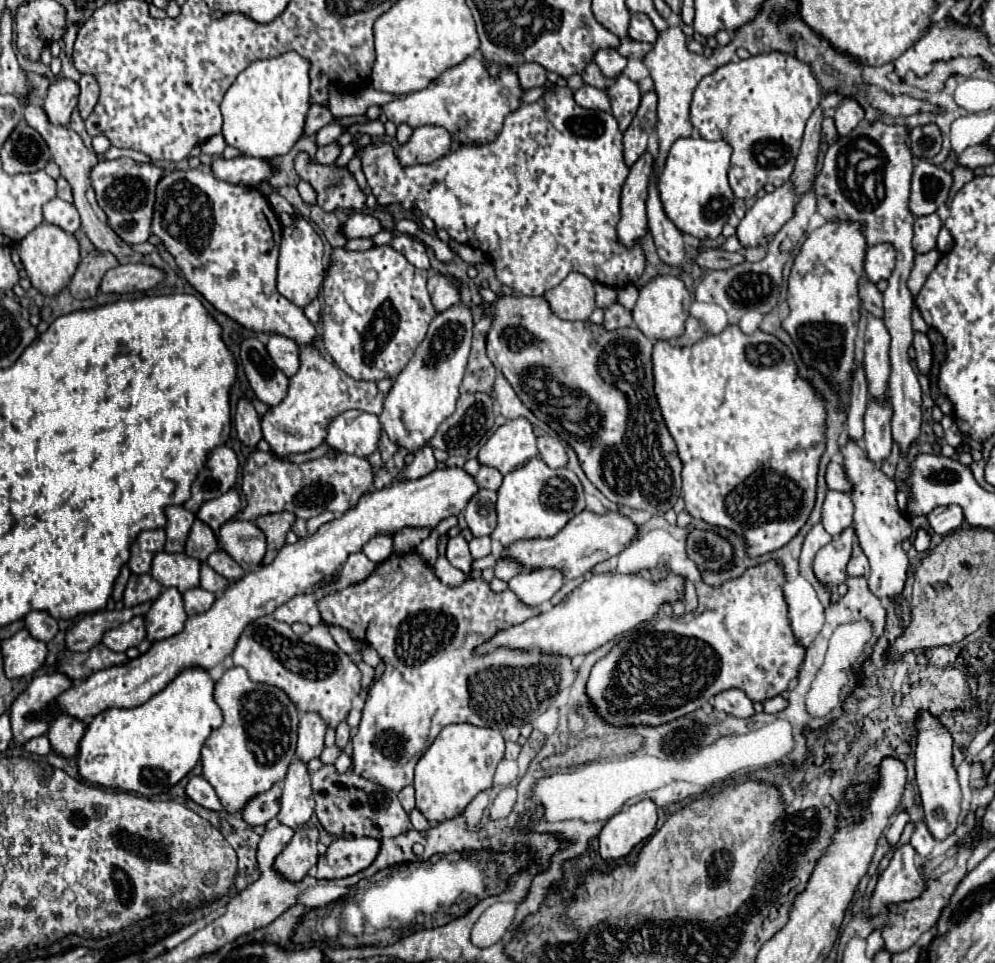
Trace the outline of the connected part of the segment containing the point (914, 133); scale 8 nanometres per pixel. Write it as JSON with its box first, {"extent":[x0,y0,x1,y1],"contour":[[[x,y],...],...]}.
{"extent":[909,124,941,160],"contour":[[[937,124],[915,126],[909,134],[909,142],[911,142],[911,152],[915,156],[931,160],[941,150],[941,130]]]}

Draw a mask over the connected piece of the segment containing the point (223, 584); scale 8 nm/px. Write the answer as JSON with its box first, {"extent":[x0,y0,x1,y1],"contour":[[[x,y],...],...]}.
{"extent":[201,564,229,594],"contour":[[[203,564],[201,566],[201,588],[203,590],[209,590],[213,594],[223,594],[225,588],[229,586],[229,580],[221,574],[217,574],[209,564]]]}

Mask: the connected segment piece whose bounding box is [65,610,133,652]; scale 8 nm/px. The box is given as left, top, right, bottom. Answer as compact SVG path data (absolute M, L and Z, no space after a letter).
M99 610L83 616L65 636L69 652L87 652L101 642L101 636L131 618L131 610Z

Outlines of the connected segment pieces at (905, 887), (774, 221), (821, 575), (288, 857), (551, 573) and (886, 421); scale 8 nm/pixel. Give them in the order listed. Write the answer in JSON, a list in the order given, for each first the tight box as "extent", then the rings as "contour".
[{"extent":[869,844,925,916],"contour":[[[903,844],[895,850],[889,866],[883,870],[881,880],[877,882],[873,898],[869,900],[869,916],[881,914],[889,904],[899,904],[921,896],[925,884],[921,878],[921,870],[915,866],[913,858],[915,850],[911,844]]]},{"extent":[737,182,795,248],"contour":[[[789,182],[777,188],[773,194],[765,194],[759,198],[745,214],[743,222],[737,226],[737,238],[743,248],[759,246],[767,236],[773,236],[781,230],[781,226],[793,216],[795,210],[795,194]]]},{"extent":[813,526,855,588],"contour":[[[849,526],[837,538],[833,538],[827,546],[823,546],[819,550],[819,554],[815,556],[815,562],[813,562],[813,570],[823,584],[835,588],[847,580],[845,566],[851,556],[853,540],[855,540],[855,528]]]},{"extent":[275,826,319,882],"contour":[[[305,826],[297,830],[285,850],[277,856],[275,870],[287,880],[299,882],[317,864],[317,840],[319,830],[315,826]]]},{"extent":[509,568,563,608],"contour":[[[543,568],[533,572],[521,572],[509,580],[509,590],[517,594],[527,606],[539,608],[553,598],[563,586],[563,574],[555,568]]]},{"extent":[863,398,893,464],"contour":[[[875,398],[869,400],[867,412],[865,412],[865,436],[863,446],[867,452],[867,458],[875,464],[883,462],[893,446],[891,438],[891,406],[889,402],[877,402]]]}]

